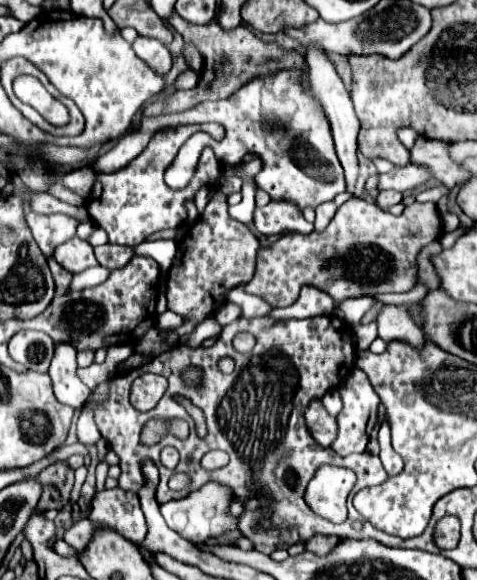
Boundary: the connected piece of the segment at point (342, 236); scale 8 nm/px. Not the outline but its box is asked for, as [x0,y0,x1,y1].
[243,198,441,306]

